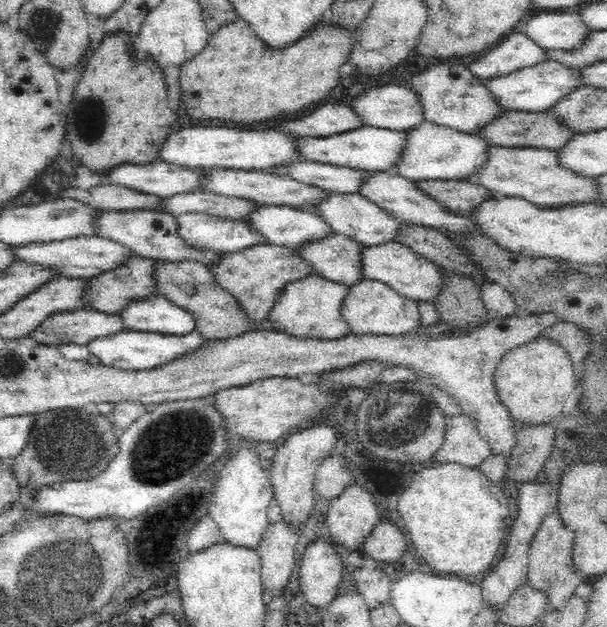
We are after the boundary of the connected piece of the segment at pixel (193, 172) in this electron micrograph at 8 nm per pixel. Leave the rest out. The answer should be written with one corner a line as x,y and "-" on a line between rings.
161,160
144,166
123,163
122,166
116,166
110,174
99,176
101,176
102,179
105,179
105,184
116,184
131,188
135,191
147,192
150,195
162,196
166,199
178,194
202,191
204,187
208,187
208,181
210,181
209,169
198,166
182,167

